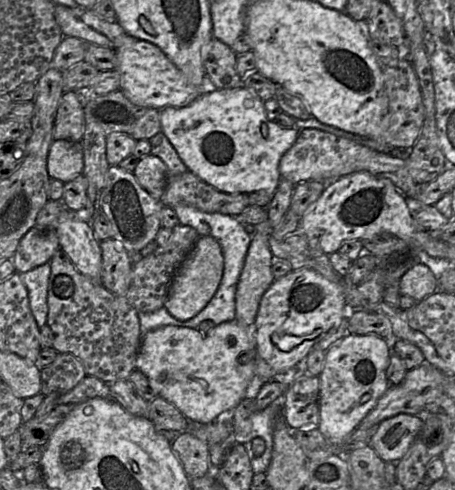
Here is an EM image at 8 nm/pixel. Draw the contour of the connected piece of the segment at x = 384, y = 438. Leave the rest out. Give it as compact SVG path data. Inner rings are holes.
M400 413L380 422L369 444L384 462L398 462L408 451L423 426L422 417Z

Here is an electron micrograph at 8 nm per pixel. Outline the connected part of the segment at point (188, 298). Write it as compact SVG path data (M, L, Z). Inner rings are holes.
M200 236L171 281L164 307L178 320L197 315L215 295L222 279L224 256L221 245L211 236Z

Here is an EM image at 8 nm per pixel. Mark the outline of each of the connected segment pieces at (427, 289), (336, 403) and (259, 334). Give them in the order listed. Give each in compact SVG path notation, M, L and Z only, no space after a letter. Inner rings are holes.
M423 264L409 269L399 281L400 295L406 295L420 302L438 290L438 282L432 271Z
M350 333L326 351L323 370L319 375L320 419L317 428L332 445L341 444L390 387L386 370L391 352L390 346L382 337Z
M312 269L292 270L276 279L261 298L255 319L255 348L278 373L303 371L303 363L328 332L347 315L346 299L341 283L332 282Z

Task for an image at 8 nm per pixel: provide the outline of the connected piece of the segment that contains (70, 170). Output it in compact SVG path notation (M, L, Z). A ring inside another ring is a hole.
M53 140L47 157L47 172L51 179L66 183L82 175L84 155L81 141Z

